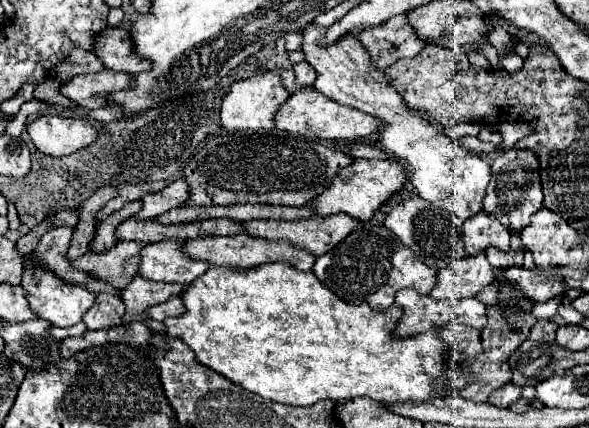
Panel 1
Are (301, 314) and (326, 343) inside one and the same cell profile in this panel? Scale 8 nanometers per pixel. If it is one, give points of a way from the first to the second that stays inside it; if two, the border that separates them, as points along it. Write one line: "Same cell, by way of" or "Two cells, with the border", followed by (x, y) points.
Same cell, by way of (312, 312), (324, 328), (329, 339)

